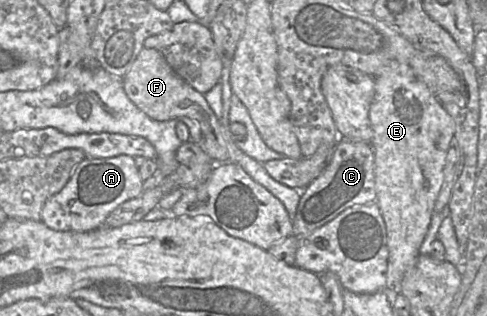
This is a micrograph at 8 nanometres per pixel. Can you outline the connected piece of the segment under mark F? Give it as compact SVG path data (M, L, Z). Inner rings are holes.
M143 48L129 72L122 78L128 98L146 115L157 121L167 121L179 117L196 120L202 131L203 150L218 163L231 162L221 124L208 105L203 94L181 79L167 63L161 52Z

